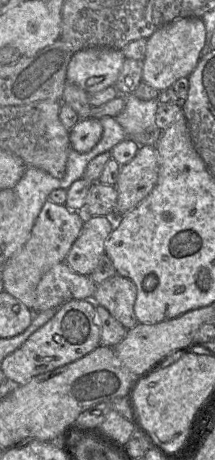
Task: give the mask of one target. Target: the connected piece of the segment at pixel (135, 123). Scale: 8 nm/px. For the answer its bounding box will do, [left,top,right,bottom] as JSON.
[115,93,161,137]

